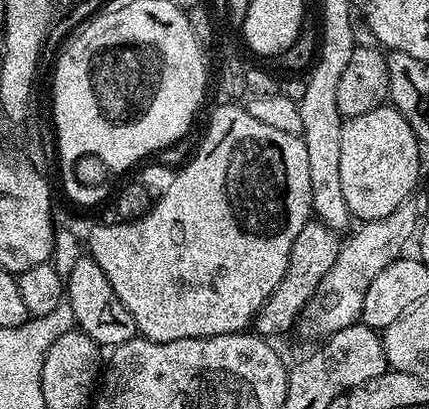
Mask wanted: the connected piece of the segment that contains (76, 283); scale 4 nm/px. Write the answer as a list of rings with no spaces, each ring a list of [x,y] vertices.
[[[81,255],[78,263],[74,263],[74,267],[66,274],[66,300],[74,311],[76,329],[97,345],[115,347],[137,336],[138,330],[130,311],[126,311],[122,299],[114,295],[114,287],[110,287],[106,271],[102,271],[92,257]]]

